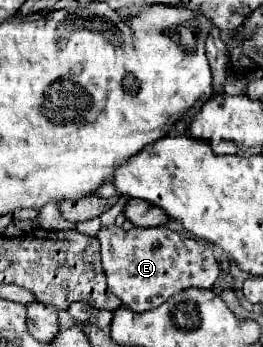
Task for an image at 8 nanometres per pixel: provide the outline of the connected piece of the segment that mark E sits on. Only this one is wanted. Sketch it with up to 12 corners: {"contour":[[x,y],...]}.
{"contour":[[158,228],[98,232],[108,288],[144,312],[220,276],[212,248]]}

